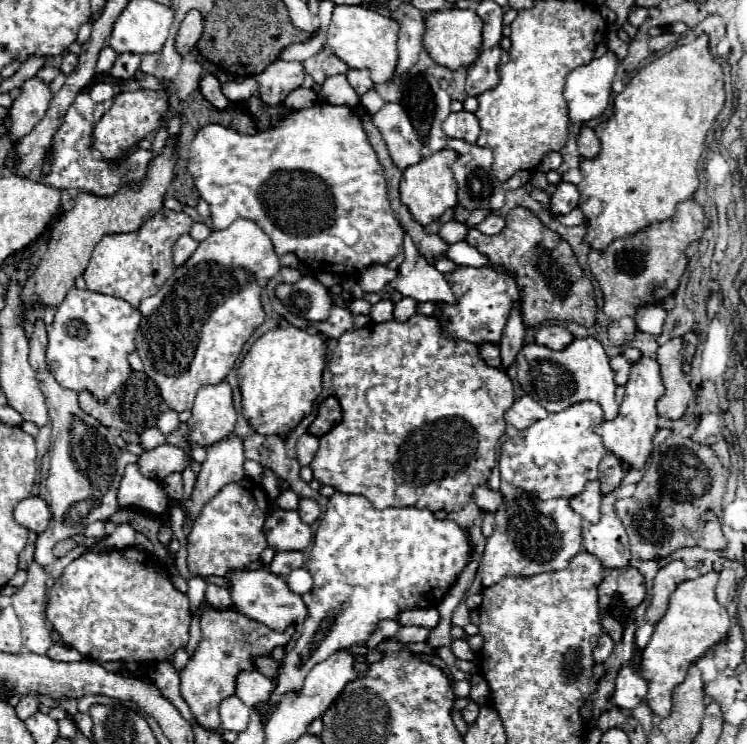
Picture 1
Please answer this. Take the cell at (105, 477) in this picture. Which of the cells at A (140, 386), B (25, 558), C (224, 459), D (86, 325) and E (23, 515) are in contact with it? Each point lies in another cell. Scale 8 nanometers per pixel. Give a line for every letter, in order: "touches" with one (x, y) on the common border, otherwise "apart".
A: touches (94, 417)
B: touches (35, 546)
C: apart
D: touches (50, 371)
E: touches (48, 510)

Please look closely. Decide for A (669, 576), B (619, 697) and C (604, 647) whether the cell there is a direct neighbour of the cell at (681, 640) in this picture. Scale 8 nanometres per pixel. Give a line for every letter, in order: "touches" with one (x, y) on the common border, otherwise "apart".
A: touches (669, 599)
B: touches (646, 684)
C: apart

